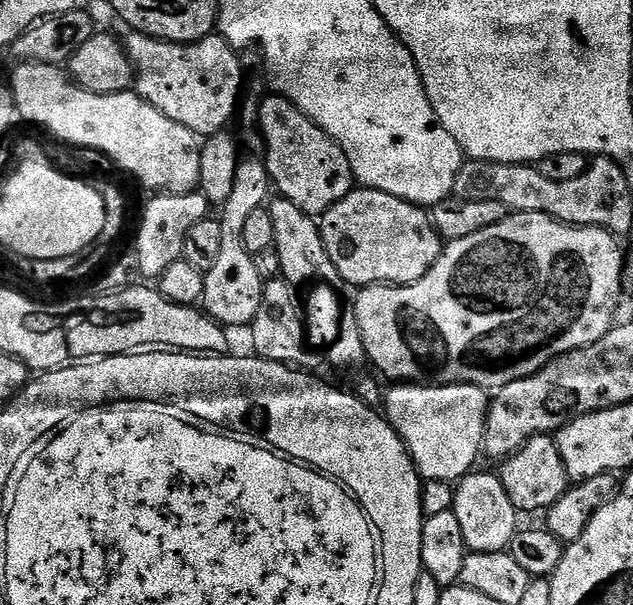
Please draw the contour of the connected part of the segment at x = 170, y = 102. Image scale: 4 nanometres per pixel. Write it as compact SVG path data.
M132 33L129 36L129 39L126 39L126 50L128 58L132 60L135 94L145 99L150 105L154 105L154 109L166 113L166 117L170 117L170 121L178 121L178 125L186 125L186 129L190 129L198 137L211 137L221 134L227 128L224 126L232 119L232 113L236 109L236 97L240 89L240 59L236 56L239 55L237 48L230 46L226 40L216 33L207 35L204 39L199 39L197 43L166 43L162 39L151 39L149 35L139 33Z

